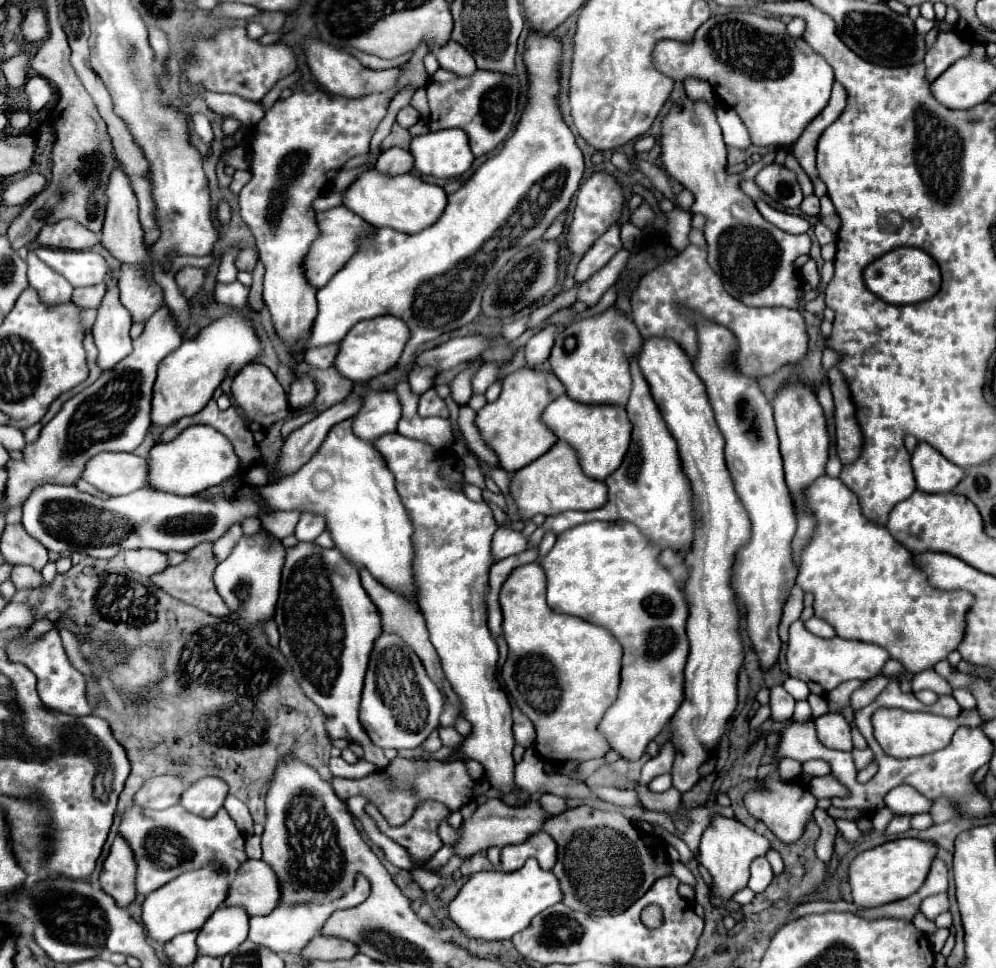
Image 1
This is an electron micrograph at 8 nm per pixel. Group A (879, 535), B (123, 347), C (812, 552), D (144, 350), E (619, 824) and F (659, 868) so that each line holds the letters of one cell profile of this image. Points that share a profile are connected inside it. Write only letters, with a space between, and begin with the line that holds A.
A C
B
D
E F

